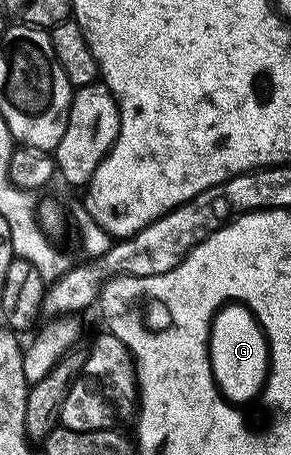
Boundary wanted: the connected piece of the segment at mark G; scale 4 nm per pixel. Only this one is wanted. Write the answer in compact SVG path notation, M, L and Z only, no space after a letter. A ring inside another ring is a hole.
M227 300L227 308L219 308L219 312L211 312L211 324L207 324L207 360L211 360L211 368L215 368L215 360L219 360L219 372L211 372L211 388L219 388L219 400L227 404L227 408L239 408L239 416L251 416L251 428L255 428L255 420L259 420L259 404L263 404L263 396L267 396L267 384L271 384L271 368L275 368L275 348L271 348L271 332L267 332L267 324L259 320L259 312L251 308L251 304L239 304L239 300Z

